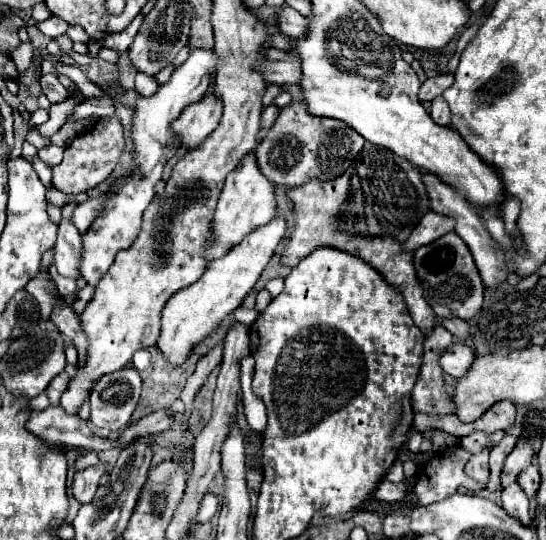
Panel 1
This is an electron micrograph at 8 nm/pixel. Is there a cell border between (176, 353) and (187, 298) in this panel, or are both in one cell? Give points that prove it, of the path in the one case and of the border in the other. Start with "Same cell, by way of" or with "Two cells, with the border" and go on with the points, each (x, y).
Same cell, by way of (187, 326)

